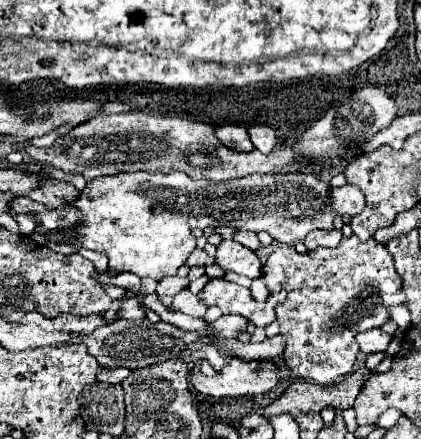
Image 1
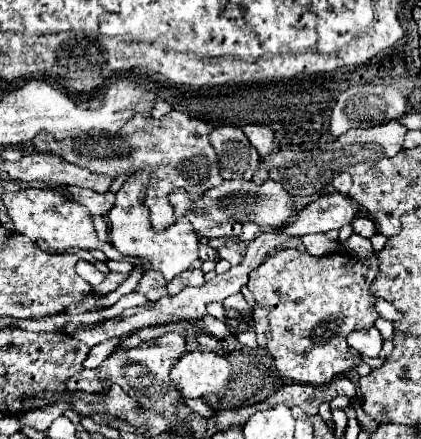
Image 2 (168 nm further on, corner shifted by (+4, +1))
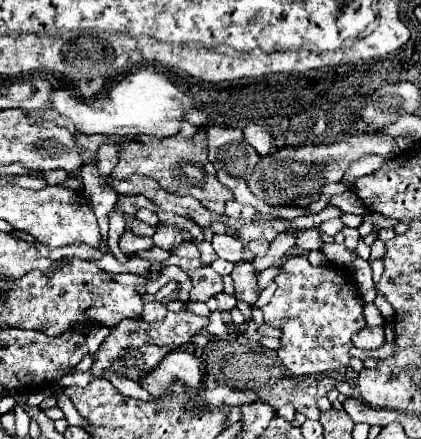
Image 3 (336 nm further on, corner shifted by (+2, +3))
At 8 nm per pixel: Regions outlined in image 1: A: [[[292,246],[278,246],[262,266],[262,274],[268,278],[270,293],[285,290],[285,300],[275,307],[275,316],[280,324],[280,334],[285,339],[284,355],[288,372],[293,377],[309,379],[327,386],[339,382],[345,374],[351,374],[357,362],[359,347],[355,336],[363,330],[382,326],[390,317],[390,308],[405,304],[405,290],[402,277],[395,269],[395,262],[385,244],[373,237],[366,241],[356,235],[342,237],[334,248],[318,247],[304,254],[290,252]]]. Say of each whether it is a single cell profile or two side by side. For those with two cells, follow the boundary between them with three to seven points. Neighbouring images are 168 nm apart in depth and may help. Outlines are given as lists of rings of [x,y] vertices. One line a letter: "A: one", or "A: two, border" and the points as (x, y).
A: one

